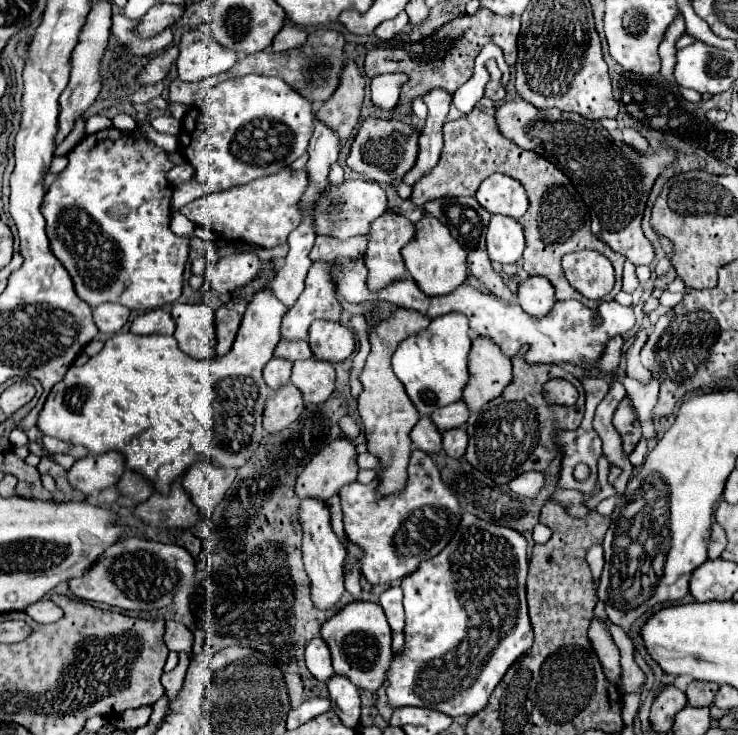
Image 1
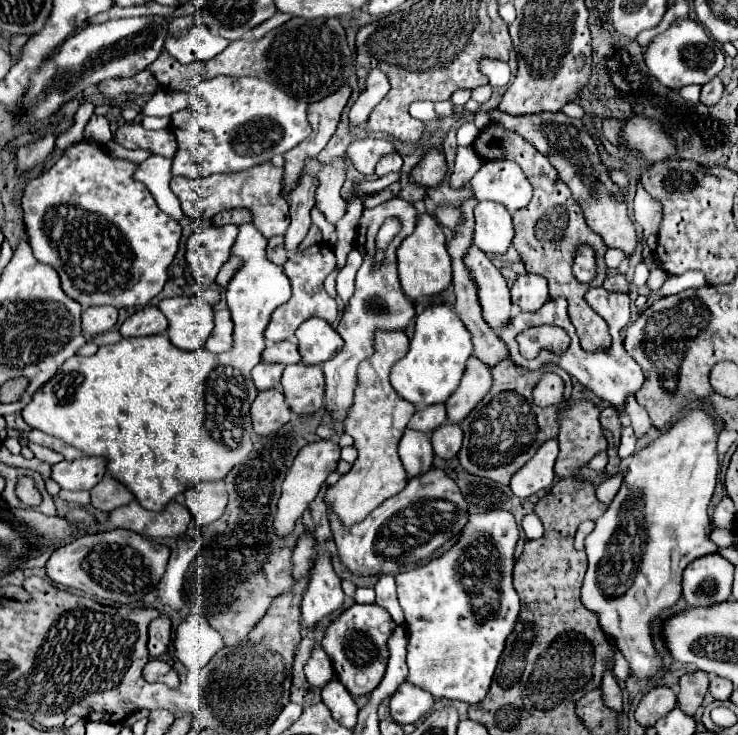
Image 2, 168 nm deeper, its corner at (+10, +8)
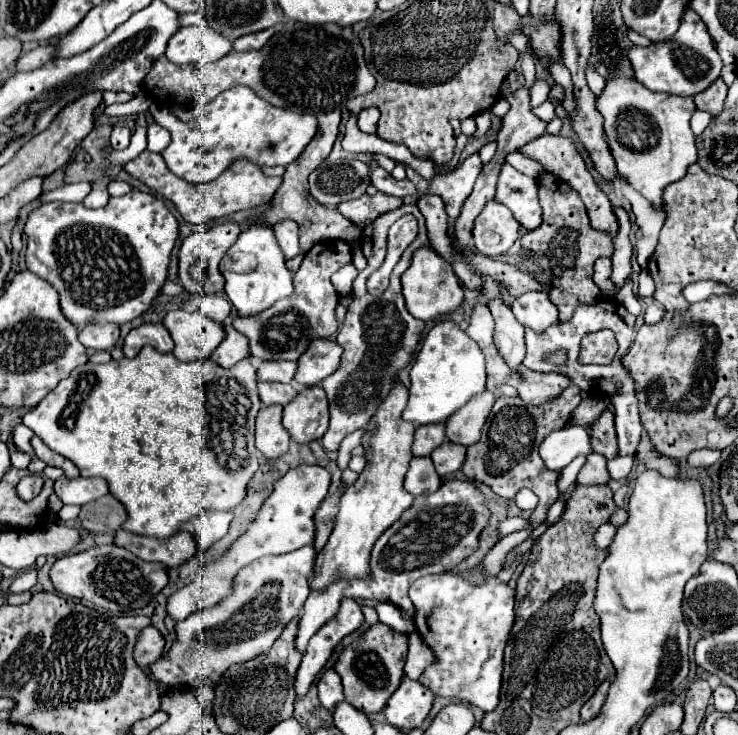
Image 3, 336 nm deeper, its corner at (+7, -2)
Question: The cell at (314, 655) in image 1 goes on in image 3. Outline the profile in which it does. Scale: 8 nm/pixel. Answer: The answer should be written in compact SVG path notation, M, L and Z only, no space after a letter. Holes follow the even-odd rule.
M332 668L320 674L320 678L318 678L318 682L316 682L316 688L318 688L318 698L320 698L320 702L322 702L328 710L334 710L334 704L338 704L338 702L344 700L340 676L338 676Z

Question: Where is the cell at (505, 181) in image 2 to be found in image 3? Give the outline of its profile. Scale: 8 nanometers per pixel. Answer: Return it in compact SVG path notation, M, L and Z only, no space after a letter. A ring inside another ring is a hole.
M502 164L494 200L510 208L514 218L526 228L534 230L542 222L542 210L538 204L538 184L534 178L520 174L510 164Z

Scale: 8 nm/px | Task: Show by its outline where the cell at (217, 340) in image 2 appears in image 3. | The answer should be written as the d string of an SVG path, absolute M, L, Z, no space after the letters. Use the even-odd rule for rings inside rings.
M226 326L226 338L210 358L224 368L232 368L246 356L248 356L248 338L244 338L236 328Z

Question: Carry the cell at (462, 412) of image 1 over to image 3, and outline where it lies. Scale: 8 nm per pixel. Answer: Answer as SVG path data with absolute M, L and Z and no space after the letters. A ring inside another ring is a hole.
M444 422L418 426L416 432L414 432L412 454L414 456L430 456L430 452L434 448L438 448L444 440L446 440L446 426L444 426Z

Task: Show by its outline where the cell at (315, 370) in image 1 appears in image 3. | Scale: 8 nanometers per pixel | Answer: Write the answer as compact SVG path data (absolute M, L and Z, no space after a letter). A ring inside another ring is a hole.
M308 386L284 406L284 428L298 444L322 438L328 428L328 400L320 386Z

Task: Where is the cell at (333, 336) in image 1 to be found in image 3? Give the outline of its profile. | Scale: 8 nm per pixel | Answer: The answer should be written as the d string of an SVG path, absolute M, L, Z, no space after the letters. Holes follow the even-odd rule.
M314 338L306 352L298 360L298 372L296 372L296 382L300 386L316 386L320 384L326 376L330 376L342 356L342 346L336 340L330 338Z

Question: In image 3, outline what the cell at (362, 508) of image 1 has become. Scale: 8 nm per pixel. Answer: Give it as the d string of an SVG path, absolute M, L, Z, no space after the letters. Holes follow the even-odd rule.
M448 480L434 494L416 496L412 506L376 540L370 554L370 576L336 580L324 590L312 590L304 602L304 614L300 618L300 630L296 636L296 648L304 652L312 634L328 622L338 610L340 600L346 598L366 598L378 602L392 602L394 606L404 606L412 616L412 604L408 598L408 586L426 574L446 572L468 558L476 546L478 536L486 526L490 512L484 504L484 494L476 490L474 484L462 480Z

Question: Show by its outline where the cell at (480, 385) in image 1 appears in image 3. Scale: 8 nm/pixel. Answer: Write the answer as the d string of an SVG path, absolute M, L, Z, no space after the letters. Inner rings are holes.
M488 390L472 396L470 402L466 402L460 410L456 410L456 414L452 414L452 418L446 420L448 440L454 444L472 446L476 438L480 438L480 430L492 410L494 400L494 394Z

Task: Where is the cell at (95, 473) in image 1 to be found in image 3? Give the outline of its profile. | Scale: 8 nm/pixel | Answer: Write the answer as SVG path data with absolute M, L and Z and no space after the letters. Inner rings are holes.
M60 476L54 482L54 492L56 496L64 502L64 504L86 504L92 502L104 494L108 494L108 482L104 478L68 478L68 476Z

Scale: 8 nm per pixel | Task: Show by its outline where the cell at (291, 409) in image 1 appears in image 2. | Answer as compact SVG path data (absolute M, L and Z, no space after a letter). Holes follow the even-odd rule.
M271 388L259 392L255 402L251 404L251 420L257 436L269 436L277 432L291 418L291 410L287 408L283 392Z

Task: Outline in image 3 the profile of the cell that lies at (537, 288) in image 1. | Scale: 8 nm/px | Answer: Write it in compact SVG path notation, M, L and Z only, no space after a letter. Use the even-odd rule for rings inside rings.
M544 290L518 296L512 304L512 312L526 328L534 332L544 332L548 326L558 322L558 310Z

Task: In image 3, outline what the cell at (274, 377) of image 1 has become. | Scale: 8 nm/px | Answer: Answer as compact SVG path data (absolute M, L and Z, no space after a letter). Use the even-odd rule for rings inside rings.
M258 382L258 394L264 404L286 404L296 396L296 390L290 384L280 382Z

